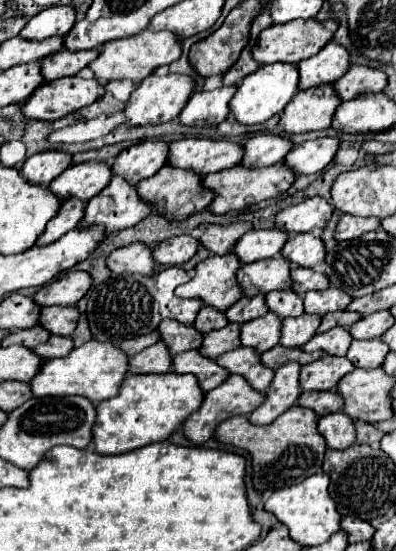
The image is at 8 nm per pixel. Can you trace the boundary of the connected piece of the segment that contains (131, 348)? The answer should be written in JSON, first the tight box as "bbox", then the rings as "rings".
{"bbox":[121,329,159,355],"rings":[[[155,329],[153,333],[147,333],[147,335],[141,335],[141,337],[133,337],[133,339],[127,339],[121,343],[121,349],[129,355],[135,355],[139,351],[143,351],[145,347],[153,345],[159,341],[159,329]]]}

